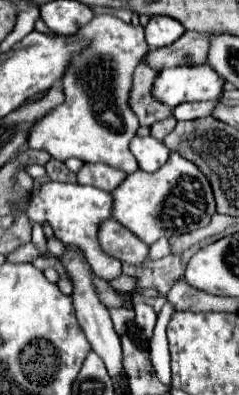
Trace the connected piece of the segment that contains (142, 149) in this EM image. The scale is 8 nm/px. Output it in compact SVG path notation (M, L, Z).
M135 136L131 140L131 152L137 158L139 168L145 172L159 170L169 158L169 148L161 140L155 140L153 136L145 136L145 138Z

